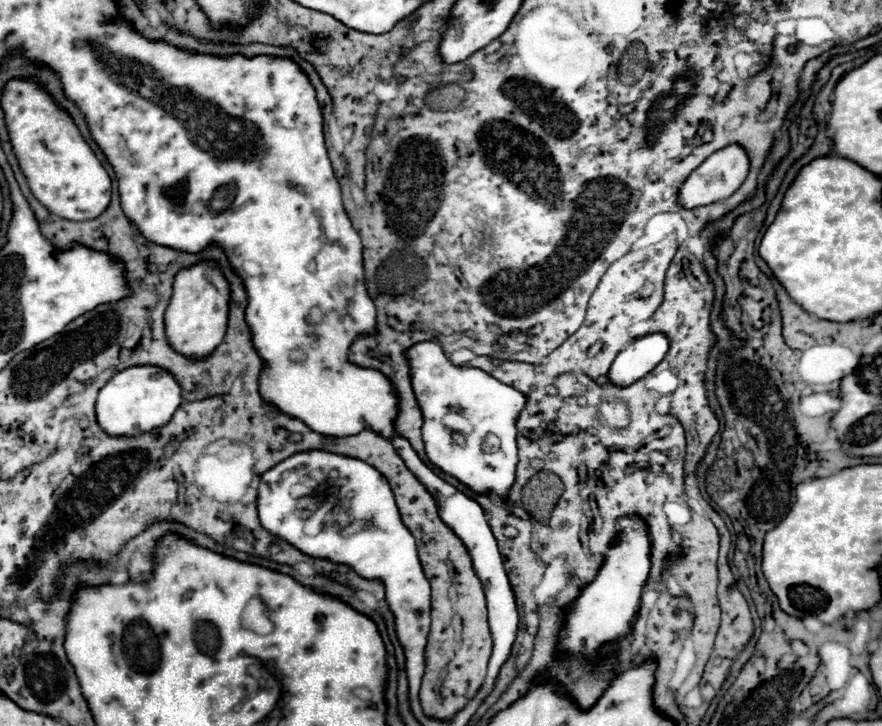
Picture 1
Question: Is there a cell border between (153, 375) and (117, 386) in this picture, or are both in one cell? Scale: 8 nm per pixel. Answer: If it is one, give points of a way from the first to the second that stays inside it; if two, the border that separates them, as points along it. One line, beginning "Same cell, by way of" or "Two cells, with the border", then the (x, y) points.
Same cell, by way of (145, 372), (125, 390)

